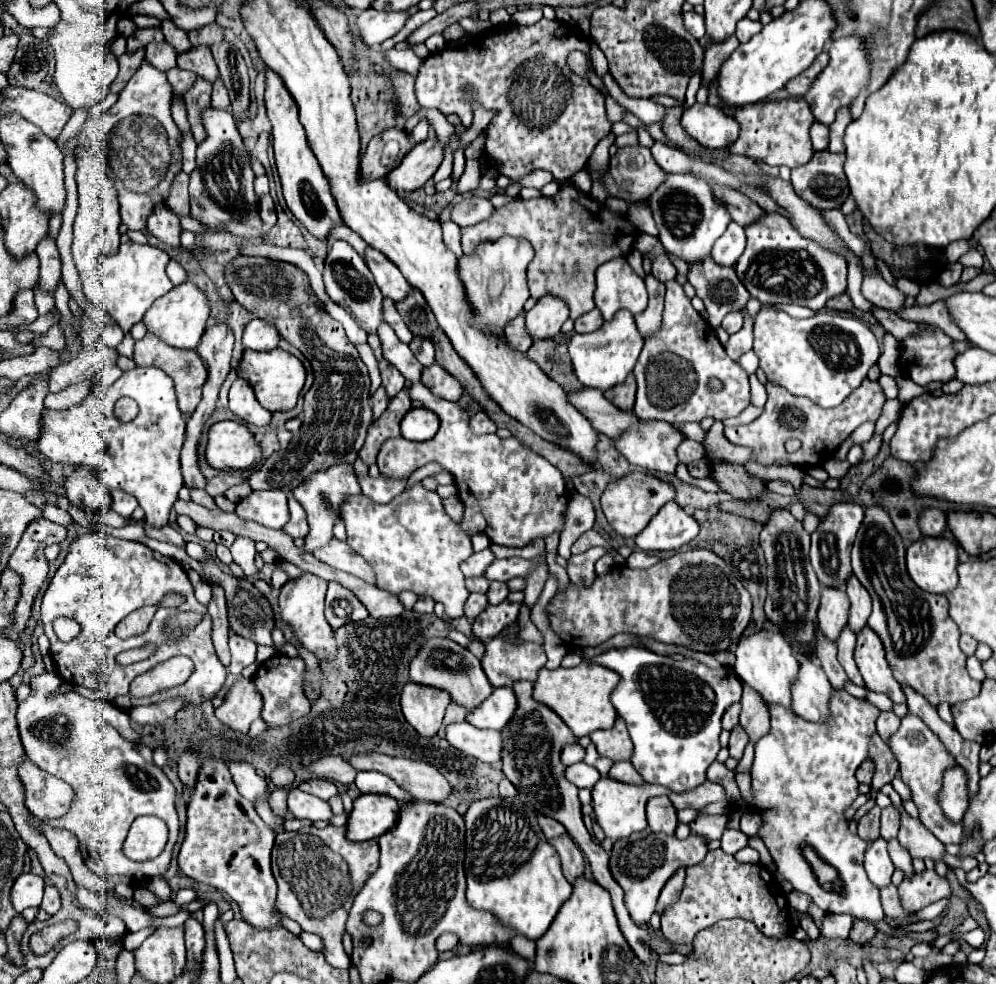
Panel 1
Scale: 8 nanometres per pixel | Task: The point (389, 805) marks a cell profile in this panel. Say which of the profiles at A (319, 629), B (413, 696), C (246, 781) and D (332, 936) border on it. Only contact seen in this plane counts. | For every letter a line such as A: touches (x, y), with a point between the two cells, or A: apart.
A: apart
B: apart
C: apart
D: touches (357, 840)

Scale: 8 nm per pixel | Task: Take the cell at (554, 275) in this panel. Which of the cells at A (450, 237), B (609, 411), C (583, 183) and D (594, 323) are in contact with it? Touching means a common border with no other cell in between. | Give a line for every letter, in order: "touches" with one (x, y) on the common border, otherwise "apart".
A: touches (460, 242)
B: apart
C: touches (578, 188)
D: touches (584, 313)

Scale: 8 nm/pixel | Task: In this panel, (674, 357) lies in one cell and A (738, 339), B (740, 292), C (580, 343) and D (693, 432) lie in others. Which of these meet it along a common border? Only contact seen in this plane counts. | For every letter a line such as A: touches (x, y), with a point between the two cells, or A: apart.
A: touches (728, 354)
B: touches (711, 325)
C: touches (638, 356)
D: touches (688, 421)

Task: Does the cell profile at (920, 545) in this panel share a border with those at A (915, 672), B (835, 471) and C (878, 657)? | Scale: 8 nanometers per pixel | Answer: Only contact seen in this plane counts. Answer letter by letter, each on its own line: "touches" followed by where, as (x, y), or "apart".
A: touches (914, 582)
B: apart
C: apart

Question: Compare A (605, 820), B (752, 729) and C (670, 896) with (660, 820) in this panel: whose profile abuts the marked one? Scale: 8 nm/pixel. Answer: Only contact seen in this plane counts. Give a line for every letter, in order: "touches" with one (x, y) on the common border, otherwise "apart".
A: touches (645, 806)
B: apart
C: apart

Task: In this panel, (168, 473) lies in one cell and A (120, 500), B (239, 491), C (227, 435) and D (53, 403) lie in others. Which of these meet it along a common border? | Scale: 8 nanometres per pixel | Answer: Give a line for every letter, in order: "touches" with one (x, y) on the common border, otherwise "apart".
A: touches (128, 494)
B: apart
C: apart
D: touches (70, 406)

